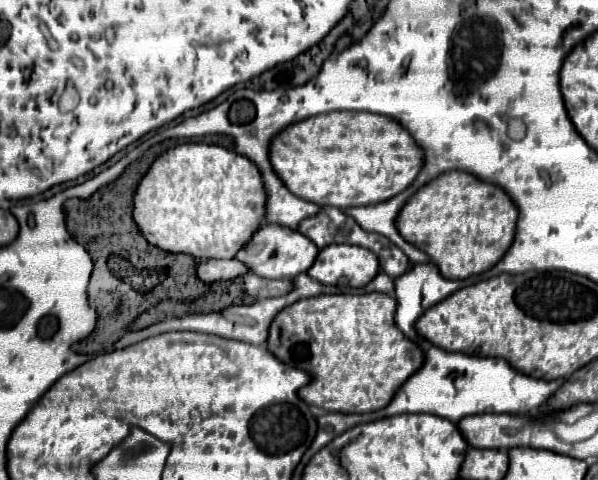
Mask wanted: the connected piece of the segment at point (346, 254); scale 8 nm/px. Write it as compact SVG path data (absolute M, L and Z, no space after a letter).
M338 243L320 249L308 275L324 285L338 285L340 279L346 279L346 285L350 287L364 287L378 271L376 255L370 249Z

